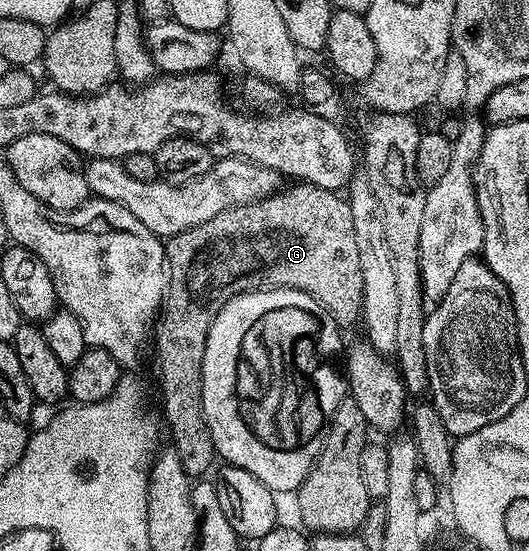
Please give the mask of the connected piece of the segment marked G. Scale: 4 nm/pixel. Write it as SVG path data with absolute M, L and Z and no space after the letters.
M306 181L296 182L294 185L284 186L282 189L276 191L274 194L266 195L263 198L255 199L249 203L237 204L235 207L229 207L224 209L223 212L218 213L215 217L209 219L209 221L205 221L204 224L198 224L196 227L191 227L189 229L185 229L184 232L179 232L176 235L168 238L165 243L165 266L167 268L167 290L163 297L163 305L161 308L161 314L158 316L157 325L159 323L159 328L154 328L153 331L153 339L155 335L155 351L159 354L159 371L163 374L163 379L167 382L167 423L171 426L171 439L173 442L174 450L178 451L179 459L183 463L183 468L187 470L188 475L192 477L203 477L207 470L210 472L212 470L211 462L216 462L217 456L215 454L215 446L213 445L213 441L211 440L211 434L207 431L207 424L203 421L203 402L201 401L201 365L203 364L203 358L205 357L205 341L207 340L207 334L209 333L209 329L213 325L213 321L217 317L217 313L229 302L229 300L234 295L244 295L246 291L262 291L269 287L288 287L289 289L297 289L298 291L304 291L305 293L309 293L317 302L320 303L322 307L328 313L335 318L336 324L340 328L346 329L350 323L358 324L361 319L361 312L363 310L363 282L361 281L361 260L359 255L357 254L357 232L353 230L353 213L349 213L349 205L347 204L346 198L339 191L330 191L329 189L321 189L317 185L313 185L312 183Z

